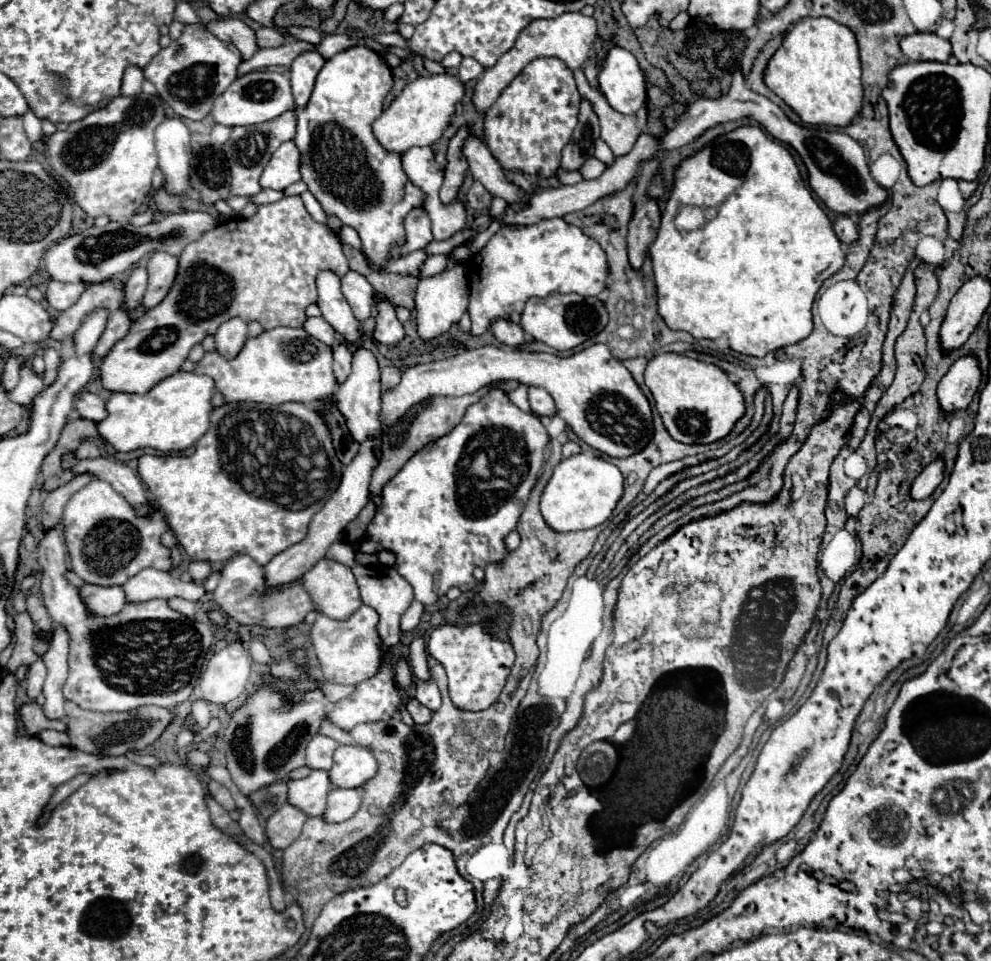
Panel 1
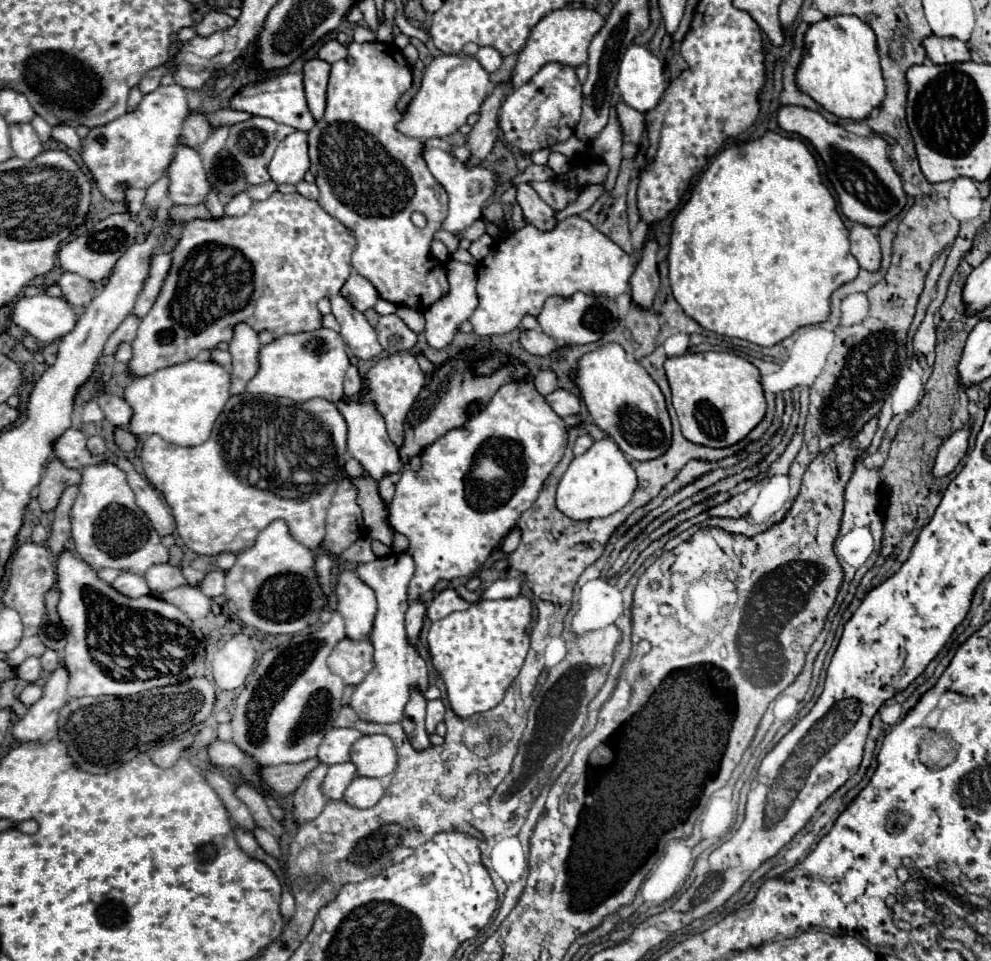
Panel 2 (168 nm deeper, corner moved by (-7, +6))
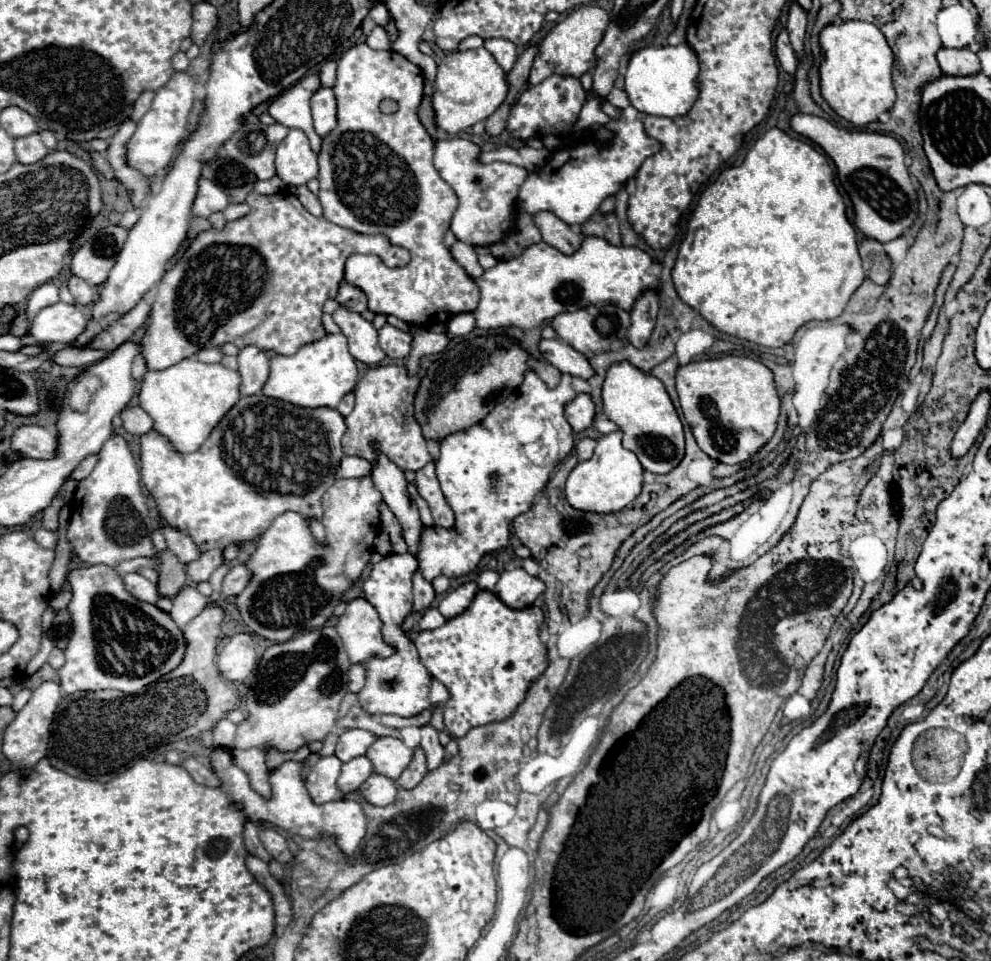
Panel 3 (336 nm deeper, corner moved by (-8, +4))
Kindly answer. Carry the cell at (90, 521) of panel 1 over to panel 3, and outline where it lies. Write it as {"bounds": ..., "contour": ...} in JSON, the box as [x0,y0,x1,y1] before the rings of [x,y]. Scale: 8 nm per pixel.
{"bounds":[67,434,157,568],"contour":[[[115,434],[103,444],[95,470],[85,480],[81,480],[75,490],[71,500],[71,524],[67,538],[85,564],[107,564],[115,568],[123,560],[139,556],[157,560],[151,534],[153,522],[141,492],[141,474],[125,438]]]}

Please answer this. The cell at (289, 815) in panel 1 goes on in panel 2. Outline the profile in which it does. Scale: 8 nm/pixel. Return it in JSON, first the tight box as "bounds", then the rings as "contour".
{"bounds":[294,764,332,824],"contour":[[[320,764],[304,778],[304,782],[294,792],[294,818],[298,824],[314,820],[324,810],[324,804],[332,802],[322,792],[322,780],[326,772],[328,772],[328,764]]]}

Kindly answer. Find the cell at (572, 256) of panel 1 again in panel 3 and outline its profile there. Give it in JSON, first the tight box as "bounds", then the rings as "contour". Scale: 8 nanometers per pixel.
{"bounds":[473,236,659,328],"contour":[[[585,236],[579,250],[571,256],[539,242],[527,246],[517,258],[499,260],[493,268],[477,278],[481,300],[473,310],[477,328],[537,328],[561,312],[573,312],[589,304],[611,302],[631,310],[633,302],[645,288],[659,288],[657,278],[649,272],[651,256],[639,248],[613,246],[599,236]]]}

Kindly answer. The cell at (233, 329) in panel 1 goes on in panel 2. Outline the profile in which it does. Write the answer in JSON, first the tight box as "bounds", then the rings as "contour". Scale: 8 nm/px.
{"bounds":[228,324,262,394],"contour":[[[238,324],[234,328],[234,338],[230,340],[230,348],[228,348],[228,352],[232,354],[232,372],[230,372],[232,374],[232,386],[230,386],[232,394],[246,392],[248,380],[256,376],[260,348],[262,344],[258,340],[258,334],[250,326]]]}

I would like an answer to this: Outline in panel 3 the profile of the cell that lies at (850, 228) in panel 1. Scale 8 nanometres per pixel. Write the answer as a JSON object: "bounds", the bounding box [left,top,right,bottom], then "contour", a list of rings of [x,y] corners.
{"bounds":[859,238,891,284],"contour":[[[865,238],[859,244],[859,256],[867,268],[867,276],[875,282],[875,284],[887,284],[891,278],[891,262],[889,256],[883,250],[883,244],[873,240],[873,238]]]}

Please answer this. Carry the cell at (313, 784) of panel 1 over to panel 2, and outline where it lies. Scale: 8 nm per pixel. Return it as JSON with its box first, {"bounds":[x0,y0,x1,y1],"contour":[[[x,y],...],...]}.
{"bounds":[322,762,356,800],"contour":[[[342,762],[342,764],[330,766],[328,774],[324,778],[324,784],[322,784],[324,794],[332,800],[342,800],[344,790],[354,780],[354,776],[356,776],[356,766],[352,762]]]}

